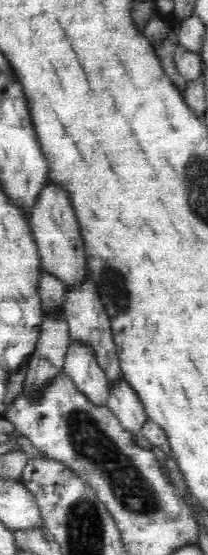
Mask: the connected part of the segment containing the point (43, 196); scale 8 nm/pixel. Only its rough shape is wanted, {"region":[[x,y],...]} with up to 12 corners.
{"region":[[48,180],[28,214],[42,270],[69,288],[87,256],[67,190]]}

